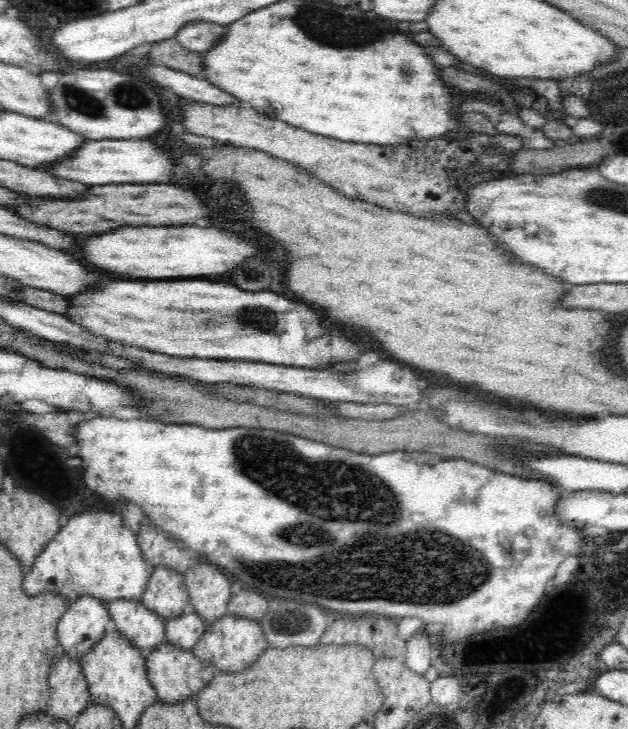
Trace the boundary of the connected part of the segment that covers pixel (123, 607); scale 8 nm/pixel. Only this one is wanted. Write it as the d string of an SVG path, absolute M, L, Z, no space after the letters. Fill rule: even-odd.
M116 599L107 604L107 613L114 628L140 649L143 656L148 656L156 646L165 642L164 620L146 609L142 602Z

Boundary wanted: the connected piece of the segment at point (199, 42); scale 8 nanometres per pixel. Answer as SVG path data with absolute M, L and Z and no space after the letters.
M188 20L176 30L174 38L183 48L200 53L210 50L224 34L224 25L207 20Z

